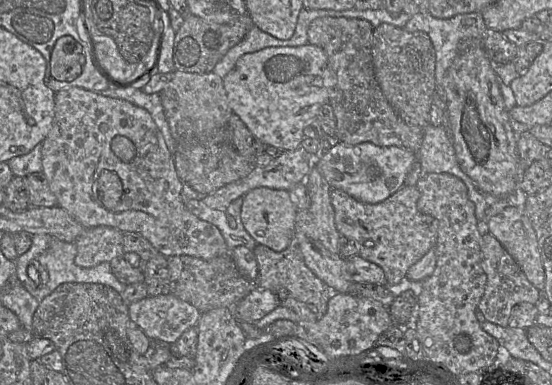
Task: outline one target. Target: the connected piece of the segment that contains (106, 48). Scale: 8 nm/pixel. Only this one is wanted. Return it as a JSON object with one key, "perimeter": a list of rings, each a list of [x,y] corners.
{"perimeter":[[[87,23],[96,42],[96,52],[101,64],[116,79],[131,83],[146,76],[152,69],[155,58],[147,56],[142,62],[130,64],[121,55],[114,40],[101,33],[94,23]]]}

